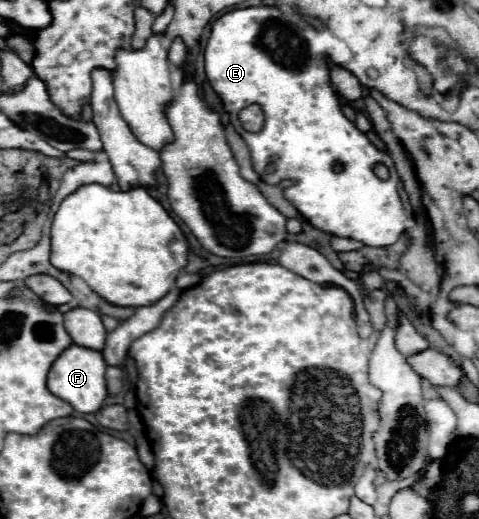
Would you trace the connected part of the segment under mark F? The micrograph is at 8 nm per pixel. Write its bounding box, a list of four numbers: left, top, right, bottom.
[47,344,107,414]

